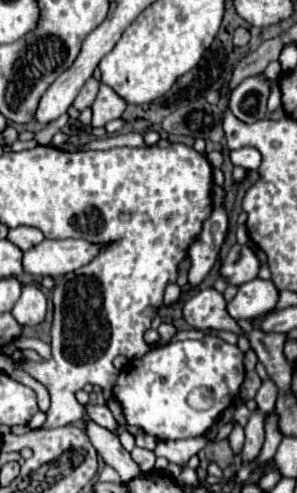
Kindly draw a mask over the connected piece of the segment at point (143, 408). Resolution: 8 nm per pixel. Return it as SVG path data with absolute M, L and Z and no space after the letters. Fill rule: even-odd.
M204 336L202 340L180 340L174 344L166 344L160 348L152 348L146 352L140 360L128 362L118 376L118 382L114 386L114 396L122 404L126 422L130 426L142 428L146 434L158 438L158 440L180 440L180 438L192 438L192 436L204 436L212 424L218 420L220 412L234 404L238 390L244 382L244 364L242 364L244 354L240 352L238 346L232 346L220 338L214 336ZM194 388L208 388L214 394L214 402L208 410L196 410L188 404L188 394Z

